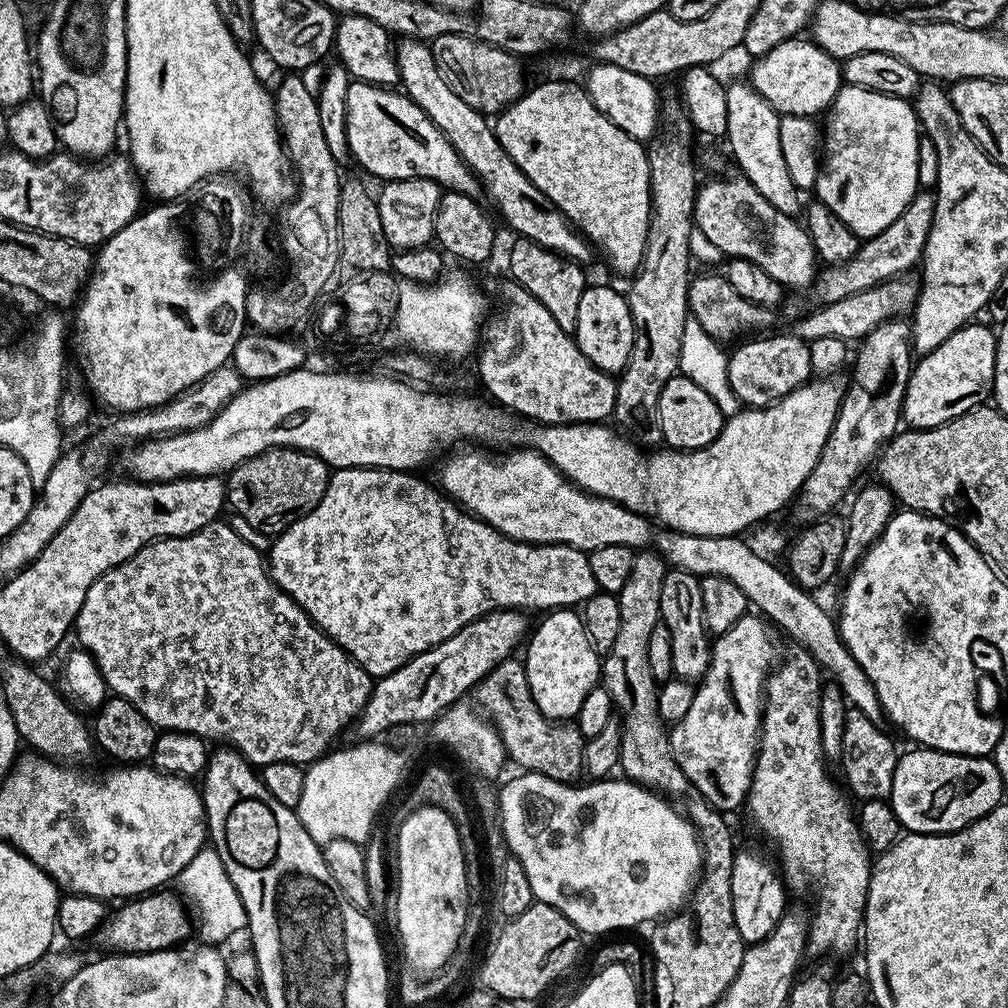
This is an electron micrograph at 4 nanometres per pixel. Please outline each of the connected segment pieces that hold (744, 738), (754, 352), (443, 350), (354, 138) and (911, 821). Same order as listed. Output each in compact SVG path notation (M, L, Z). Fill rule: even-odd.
M745 614L730 626L730 630L719 633L711 641L712 657L708 669L698 681L690 710L670 728L670 746L678 766L698 790L716 808L725 814L732 814L736 807L748 799L752 785L752 771L756 765L756 750L760 746L760 717L764 715L764 685L769 672L777 663L776 640L772 637L774 628L763 615Z
M764 334L761 340L752 340L756 338L748 338L745 344L740 344L736 349L731 349L728 357L728 369L730 370L730 390L734 390L734 394L740 400L741 405L749 408L765 408L768 404L775 404L777 400L782 399L786 394L793 392L795 388L800 388L803 384L808 383L810 377L813 375L812 367L810 366L810 350L808 349L809 341L798 338L791 334L785 334L785 336L768 336L772 334Z
M456 272L453 276L445 275L435 282L396 282L392 288L392 296L396 301L392 304L392 336L397 345L407 346L417 352L423 352L432 358L440 356L473 355L482 332L482 325L489 315L488 300L480 293L480 288L468 276Z
M366 80L349 83L346 94L346 130L348 145L352 151L351 159L357 160L372 176L377 176L380 182L389 180L432 180L441 189L454 192L464 192L468 196L476 196L478 181L459 154L450 146L450 142L430 122L430 118L403 91L393 90L388 86L370 84Z
M918 746L897 757L888 803L901 827L910 834L957 832L999 805L1004 785L991 757L967 756Z

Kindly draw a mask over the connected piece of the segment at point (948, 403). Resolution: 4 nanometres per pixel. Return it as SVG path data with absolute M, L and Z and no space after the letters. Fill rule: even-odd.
M969 322L942 346L923 353L913 363L904 395L902 420L909 429L937 428L981 407L992 396L997 333L987 323Z

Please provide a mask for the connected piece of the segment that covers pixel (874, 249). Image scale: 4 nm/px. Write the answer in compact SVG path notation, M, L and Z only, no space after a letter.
M917 191L916 197L908 203L908 209L899 216L882 234L867 237L860 249L844 264L833 264L819 269L814 281L817 301L833 304L850 294L858 294L862 290L870 290L884 280L907 273L912 267L921 263L926 238L932 229L932 217L936 210L936 197L931 191Z

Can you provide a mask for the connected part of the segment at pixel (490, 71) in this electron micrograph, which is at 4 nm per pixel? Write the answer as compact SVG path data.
M460 32L442 34L430 42L434 62L446 78L446 86L462 98L472 108L485 114L499 114L519 100L526 91L524 68L521 57L489 44L487 40L477 40L475 35L464 36Z

